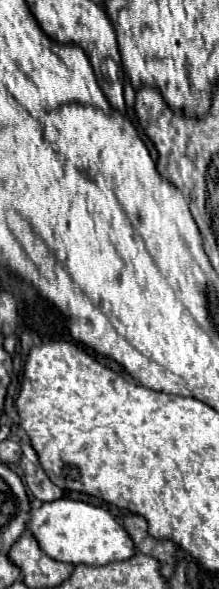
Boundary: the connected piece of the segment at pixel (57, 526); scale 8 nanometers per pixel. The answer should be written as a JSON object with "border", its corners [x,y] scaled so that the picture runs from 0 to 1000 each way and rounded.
{"border":[[[311,844],[201,854],[183,864],[146,864],[128,895],[183,932],[256,952],[329,956],[329,959],[493,959],[530,952],[575,952],[621,942],[612,919],[557,895],[557,888],[511,878],[475,861],[438,861],[384,851],[338,851]]]}

